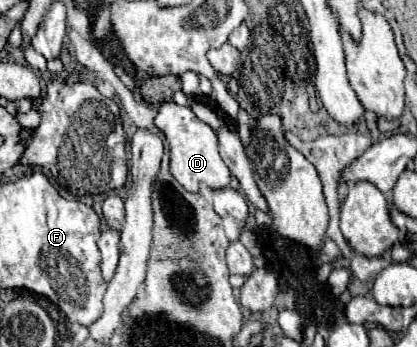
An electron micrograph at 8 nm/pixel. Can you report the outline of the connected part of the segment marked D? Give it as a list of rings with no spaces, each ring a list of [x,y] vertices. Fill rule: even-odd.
[[[165,102],[161,104],[157,118],[155,118],[157,128],[165,134],[169,142],[169,158],[171,158],[171,174],[183,188],[189,192],[199,192],[199,186],[205,184],[211,190],[221,190],[227,188],[231,182],[231,174],[223,158],[219,156],[219,142],[217,134],[203,124],[191,108],[179,106],[175,102]]]

